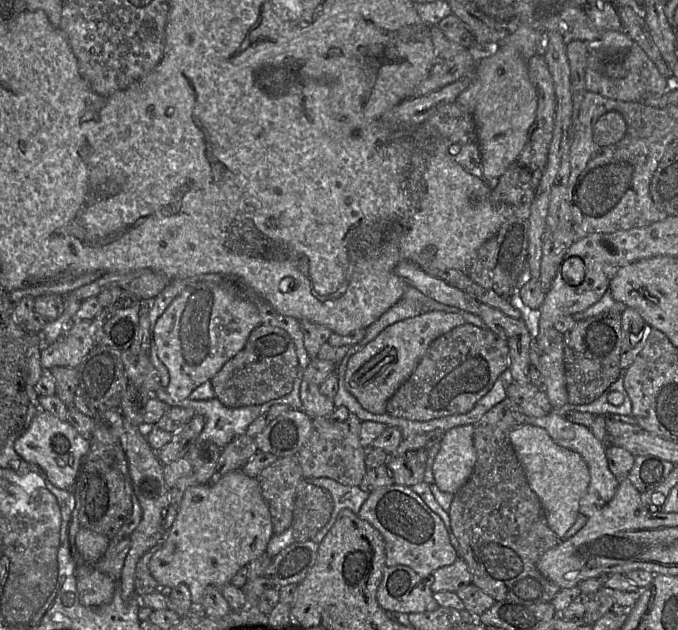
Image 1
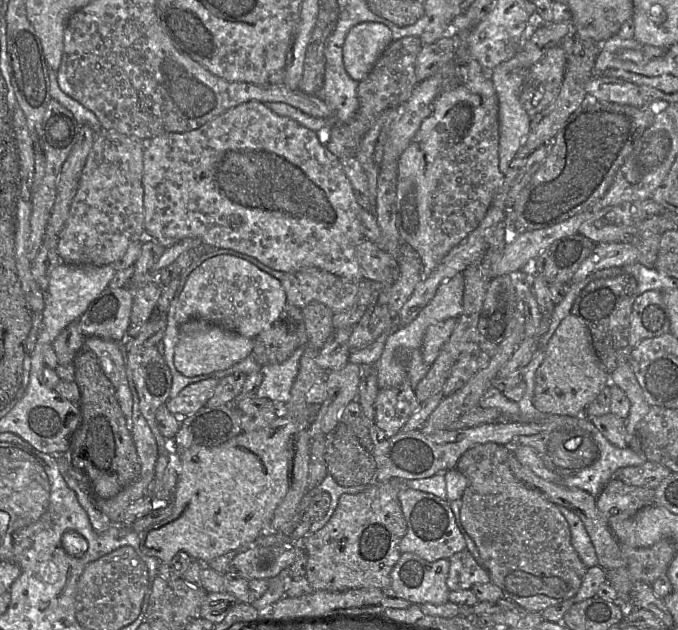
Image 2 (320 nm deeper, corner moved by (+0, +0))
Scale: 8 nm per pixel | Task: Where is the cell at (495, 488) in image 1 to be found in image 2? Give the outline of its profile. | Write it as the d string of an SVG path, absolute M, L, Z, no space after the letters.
M485 443L469 448L456 464L456 470L467 478L467 487L462 495L462 505L460 508L460 521L467 534L474 541L480 556L480 564L485 568L490 576L490 582L498 586L503 597L516 603L524 612L542 612L546 608L556 605L564 600L573 598L578 592L584 579L587 567L584 565L579 555L571 544L571 534L568 522L557 508L557 505L547 500L539 492L528 487L519 481L511 472L508 458L511 446L499 445L496 443Z

